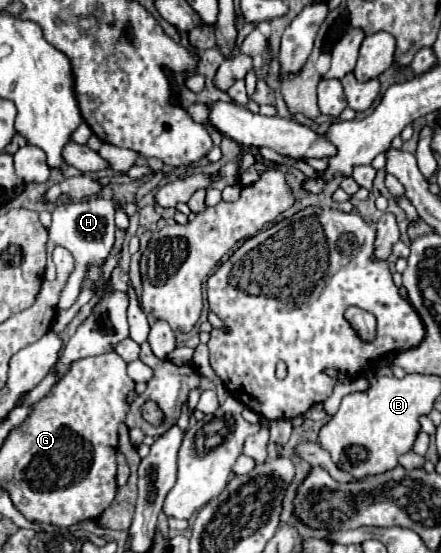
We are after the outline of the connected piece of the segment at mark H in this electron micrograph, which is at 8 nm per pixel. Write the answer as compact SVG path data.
M94 196L90 200L82 200L82 202L70 202L70 204L60 204L56 206L56 210L52 212L52 226L50 226L50 238L48 238L48 266L46 266L46 280L54 280L54 262L52 262L52 252L56 246L66 248L72 258L74 258L74 270L68 276L64 288L62 288L62 296L58 300L58 308L70 308L74 304L74 300L80 294L80 284L82 284L82 276L86 272L86 268L90 264L104 264L106 256L112 250L114 244L114 202L110 198L104 196Z

